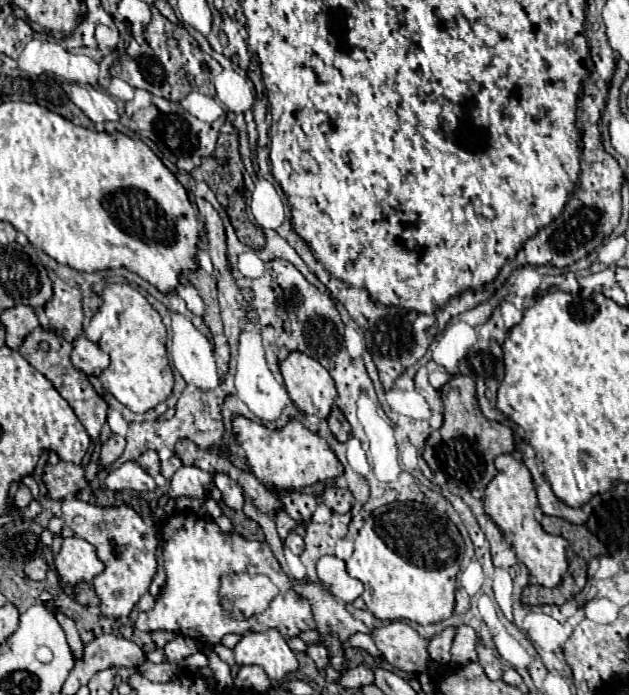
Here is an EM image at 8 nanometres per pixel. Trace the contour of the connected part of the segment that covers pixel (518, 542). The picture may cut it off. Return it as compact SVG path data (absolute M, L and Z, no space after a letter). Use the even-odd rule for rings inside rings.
M498 455L494 463L498 475L484 489L484 511L504 533L506 541L512 543L516 557L528 567L530 575L536 577L536 581L544 587L556 587L568 569L566 539L546 533L536 521L534 509L538 507L538 499L532 485L532 475L526 465L522 461L516 461L512 455Z

